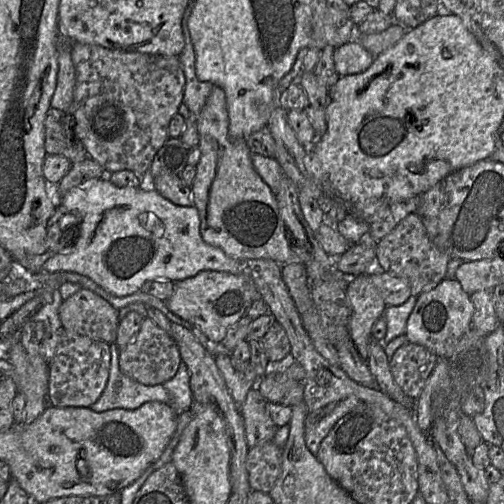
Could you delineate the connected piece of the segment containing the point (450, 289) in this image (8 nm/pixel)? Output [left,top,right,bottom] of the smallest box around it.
[406,279,473,359]

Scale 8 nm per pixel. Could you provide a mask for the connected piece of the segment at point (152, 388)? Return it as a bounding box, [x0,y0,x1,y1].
[90,344,170,412]

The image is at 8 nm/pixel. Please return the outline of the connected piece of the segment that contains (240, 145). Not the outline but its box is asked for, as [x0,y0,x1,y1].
[190,87,303,264]

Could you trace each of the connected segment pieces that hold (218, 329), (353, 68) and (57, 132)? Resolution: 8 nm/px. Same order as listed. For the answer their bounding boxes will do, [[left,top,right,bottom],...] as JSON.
[[165,271,257,343],[334,40,375,77],[44,114,88,163]]

